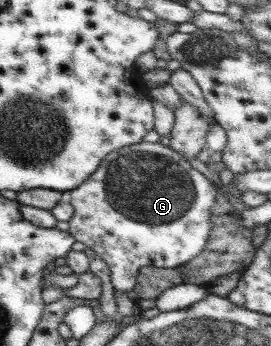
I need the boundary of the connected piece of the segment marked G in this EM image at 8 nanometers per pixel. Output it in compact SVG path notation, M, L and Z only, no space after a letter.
M141 141L116 149L115 151L110 151L99 161L99 165L97 165L95 171L85 181L64 195L69 205L74 209L73 215L71 215L68 221L69 227L66 232L71 235L71 238L75 242L82 243L85 248L93 251L96 257L105 261L110 271L109 277L113 289L122 292L131 290L133 285L135 285L136 275L140 267L149 265L158 268L173 269L183 265L183 263L187 263L197 253L201 252L207 242L207 235L209 235L209 211L211 211L211 207L215 203L215 190L213 190L211 182L203 174L191 168L191 165L181 157L181 154L174 152L171 148L161 145L159 142L151 143L147 141Z

